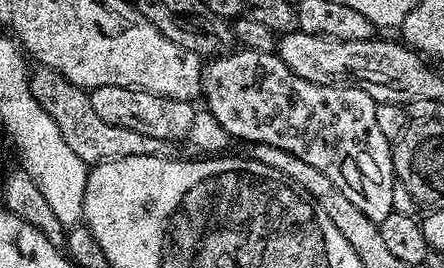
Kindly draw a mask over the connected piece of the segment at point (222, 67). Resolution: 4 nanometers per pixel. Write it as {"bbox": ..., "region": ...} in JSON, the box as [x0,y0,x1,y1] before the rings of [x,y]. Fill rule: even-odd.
{"bbox":[205,48,396,222],"region":[[[239,48],[237,51],[223,53],[221,57],[215,57],[205,62],[205,101],[207,107],[210,108],[209,116],[216,123],[220,123],[220,127],[231,139],[238,140],[239,137],[242,141],[259,141],[262,145],[271,145],[274,151],[277,151],[279,154],[291,153],[292,155],[296,155],[296,159],[304,159],[304,163],[312,163],[312,167],[316,167],[316,171],[324,171],[324,175],[328,175],[328,179],[332,179],[332,183],[340,191],[340,195],[347,197],[354,206],[360,207],[360,211],[364,211],[364,215],[368,215],[368,219],[379,222],[384,220],[388,214],[394,212],[392,191],[396,184],[396,178],[394,175],[392,143],[380,132],[380,127],[376,123],[376,103],[363,89],[357,88],[350,83],[344,85],[317,85],[308,79],[300,79],[300,75],[293,73],[282,62],[277,52],[265,53],[264,51],[252,51],[251,49]]]}

